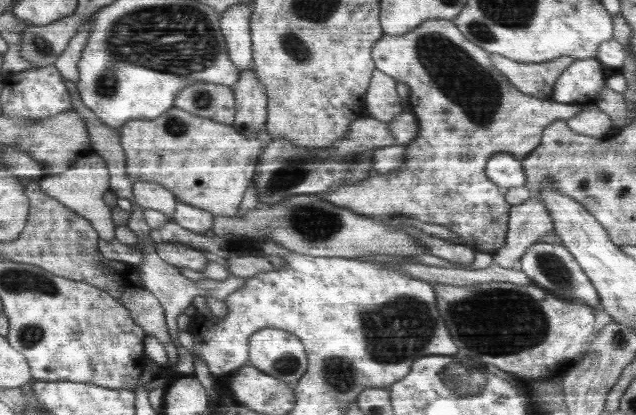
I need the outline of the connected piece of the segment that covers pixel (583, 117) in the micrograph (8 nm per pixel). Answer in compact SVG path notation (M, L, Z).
M594 102L585 105L587 105L585 109L581 109L578 114L566 120L567 126L579 134L605 137L607 132L614 126L612 124L614 121L606 112L601 111Z

